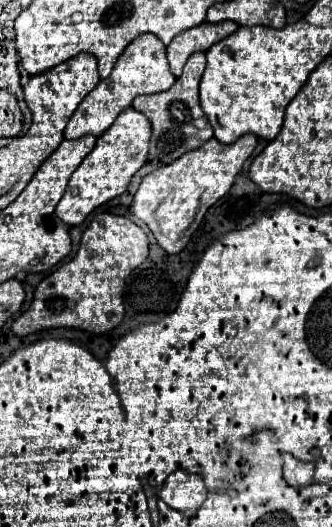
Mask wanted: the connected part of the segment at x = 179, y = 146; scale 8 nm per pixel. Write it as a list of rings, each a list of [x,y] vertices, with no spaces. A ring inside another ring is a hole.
[[[194,53],[186,65],[184,73],[176,79],[172,89],[156,95],[140,95],[134,99],[132,107],[136,107],[140,113],[144,113],[152,123],[152,139],[150,139],[150,159],[156,159],[160,163],[172,163],[178,157],[182,157],[188,151],[194,151],[202,147],[208,139],[212,139],[212,127],[206,119],[200,101],[198,101],[198,85],[202,79],[202,73],[206,69],[206,55]]]

